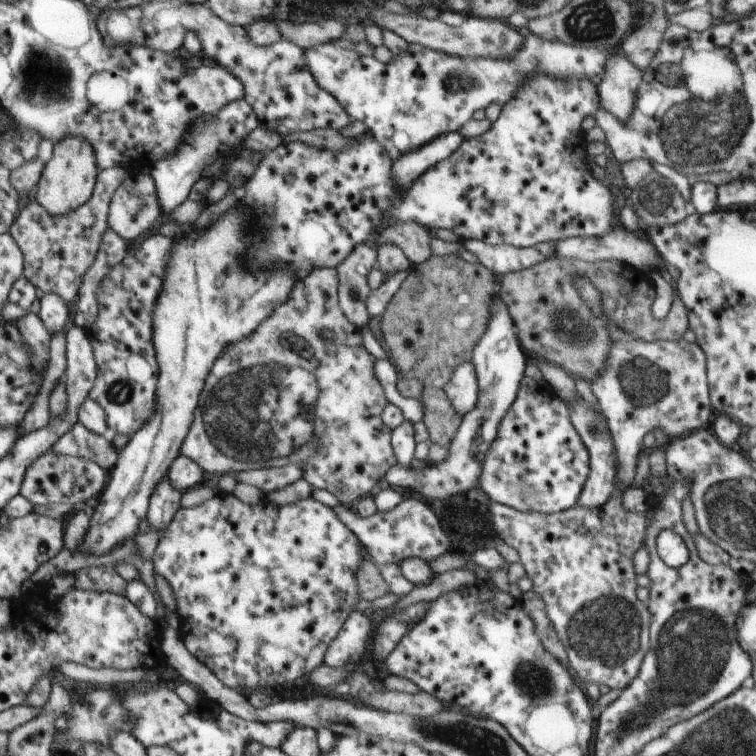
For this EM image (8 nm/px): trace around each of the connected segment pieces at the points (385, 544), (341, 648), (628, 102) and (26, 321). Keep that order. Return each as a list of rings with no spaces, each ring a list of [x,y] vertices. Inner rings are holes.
[[[419,498],[403,499],[392,509],[385,512],[375,511],[371,516],[360,517],[339,504],[332,507],[336,515],[359,537],[365,552],[375,566],[384,564],[401,564],[409,558],[424,560],[426,563],[449,550],[449,540],[439,528],[437,516],[425,508]]]
[[[353,612],[353,616],[349,616],[349,624],[341,628],[341,636],[332,640],[333,648],[329,648],[329,656],[325,656],[324,664],[337,668],[345,662],[355,662],[365,650],[369,632],[371,620],[367,620],[362,612]]]
[[[611,53],[604,62],[603,74],[596,86],[599,107],[625,124],[641,77],[639,70],[623,54]]]
[[[28,312],[25,317],[17,320],[16,325],[24,334],[24,339],[32,346],[34,367],[45,374],[50,362],[52,332],[45,326],[39,313]]]

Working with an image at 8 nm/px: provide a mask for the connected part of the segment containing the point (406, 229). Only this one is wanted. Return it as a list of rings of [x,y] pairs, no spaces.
[[[412,220],[395,223],[378,232],[378,242],[374,245],[367,242],[370,248],[376,248],[381,243],[393,243],[410,260],[411,265],[421,265],[432,258],[430,242],[432,233]]]

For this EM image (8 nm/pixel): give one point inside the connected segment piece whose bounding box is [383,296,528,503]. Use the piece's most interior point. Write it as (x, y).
(499, 361)

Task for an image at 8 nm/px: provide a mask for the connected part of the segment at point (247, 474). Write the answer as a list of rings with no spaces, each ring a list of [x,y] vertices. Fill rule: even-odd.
[[[288,464],[284,467],[275,468],[251,468],[249,471],[235,471],[227,473],[234,475],[237,482],[250,484],[261,490],[264,494],[289,486],[295,480],[302,478],[302,470],[299,465]]]

